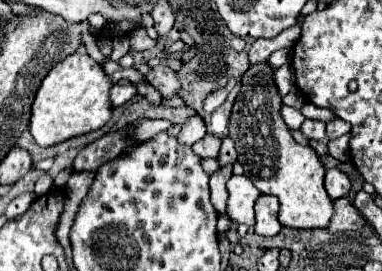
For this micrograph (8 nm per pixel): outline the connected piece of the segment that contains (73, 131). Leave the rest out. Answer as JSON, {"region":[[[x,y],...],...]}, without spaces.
{"region":[[[74,52],[72,56],[66,56],[48,72],[36,92],[30,118],[30,134],[36,144],[48,148],[102,128],[112,118],[110,88],[110,78],[88,54]]]}

